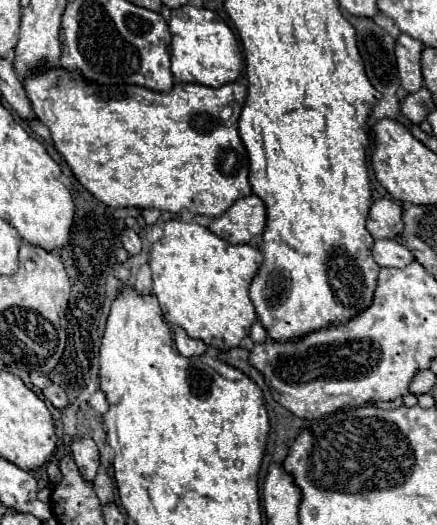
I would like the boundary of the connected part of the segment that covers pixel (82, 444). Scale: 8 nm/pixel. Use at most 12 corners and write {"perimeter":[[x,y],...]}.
{"perimeter":[[90,437],[72,441],[72,457],[86,481],[100,467],[98,447]]}

